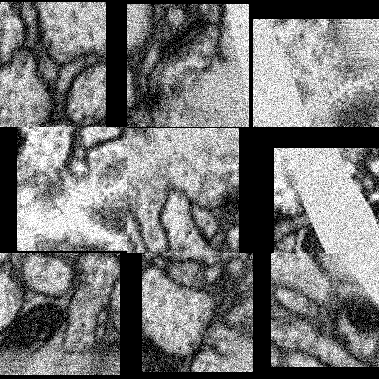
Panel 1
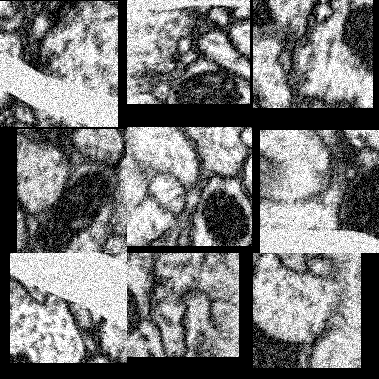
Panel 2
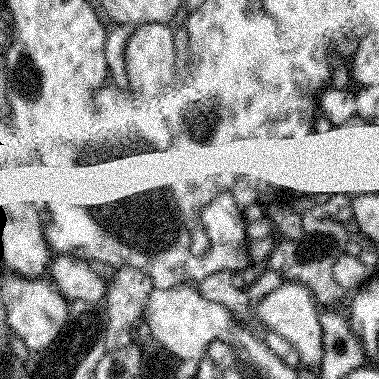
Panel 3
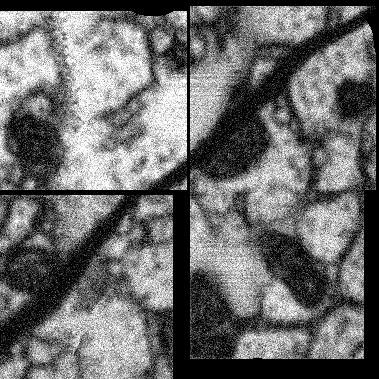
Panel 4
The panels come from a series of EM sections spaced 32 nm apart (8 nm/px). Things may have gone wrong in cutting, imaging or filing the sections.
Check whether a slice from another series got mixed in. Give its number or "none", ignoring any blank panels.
none

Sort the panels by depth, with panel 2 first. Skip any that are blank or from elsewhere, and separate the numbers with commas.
2, 4, 1, 3

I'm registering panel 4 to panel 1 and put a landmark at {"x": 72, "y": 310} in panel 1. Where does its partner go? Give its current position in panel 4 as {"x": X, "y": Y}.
{"x": 245, "y": 236}

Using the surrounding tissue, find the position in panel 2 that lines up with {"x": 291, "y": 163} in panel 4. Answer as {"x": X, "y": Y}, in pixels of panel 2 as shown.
{"x": 313, "y": 61}

